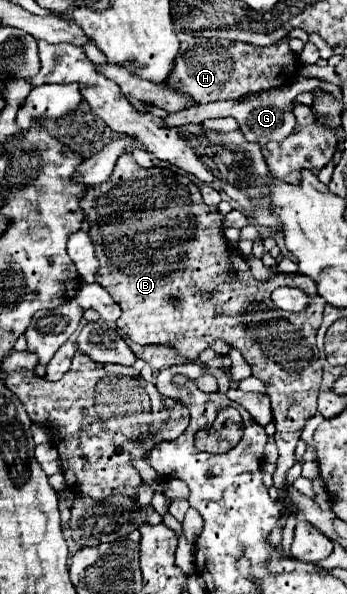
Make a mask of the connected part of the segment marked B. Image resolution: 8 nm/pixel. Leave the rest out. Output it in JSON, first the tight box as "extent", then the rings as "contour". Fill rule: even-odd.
{"extent":[81,153,325,491],"contour":[[[123,153],[117,159],[111,177],[101,185],[89,187],[89,191],[81,199],[81,207],[91,223],[91,239],[99,243],[97,257],[101,261],[101,269],[95,281],[103,285],[123,309],[117,327],[139,345],[167,345],[189,361],[195,361],[201,351],[211,349],[213,343],[221,339],[243,353],[247,363],[253,367],[253,377],[265,383],[267,395],[271,399],[273,423],[277,427],[275,441],[279,449],[279,461],[273,481],[275,487],[281,491],[285,485],[285,473],[295,463],[295,445],[301,437],[301,431],[307,419],[317,413],[319,377],[323,375],[323,369],[319,363],[319,353],[315,353],[315,335],[321,325],[325,301],[317,295],[315,281],[301,273],[275,273],[271,281],[255,281],[245,257],[229,247],[223,233],[223,215],[219,213],[219,209],[207,207],[201,199],[199,189],[191,189],[191,185],[189,189],[183,187],[181,191],[179,181],[191,179],[177,179],[177,173],[163,167],[143,169],[133,161],[129,153]],[[163,189],[167,189],[167,203],[171,203],[167,205],[167,209],[163,209]],[[281,285],[305,291],[309,297],[307,309],[301,313],[289,313],[257,299],[269,297],[269,293]],[[205,293],[209,293],[211,297],[205,299]]]}

